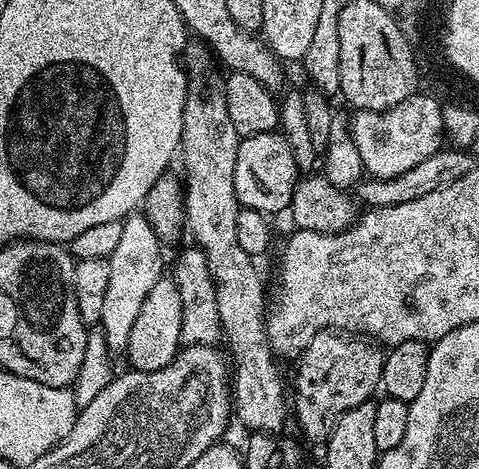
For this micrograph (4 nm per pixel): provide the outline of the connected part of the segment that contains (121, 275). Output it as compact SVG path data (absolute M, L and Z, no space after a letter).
M130 214L124 217L123 238L119 238L115 254L111 254L108 258L109 285L99 325L105 331L110 353L125 352L127 342L131 338L131 326L139 316L139 306L143 306L143 298L147 298L147 294L151 294L151 286L155 286L155 282L162 279L161 247L163 247L162 241L158 239L144 215Z

